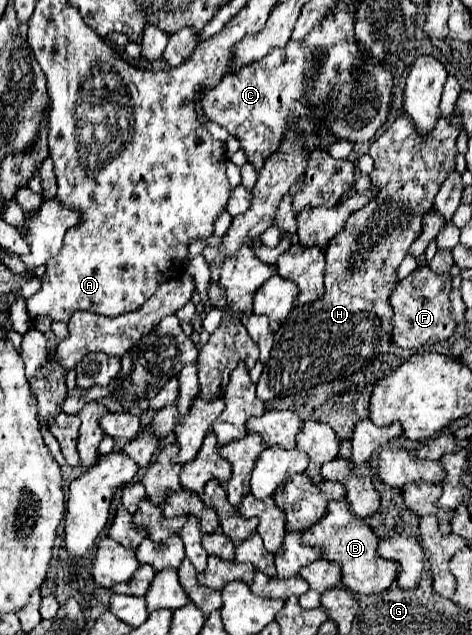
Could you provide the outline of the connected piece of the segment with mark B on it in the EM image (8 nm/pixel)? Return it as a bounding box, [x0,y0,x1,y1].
[302,501,398,597]

